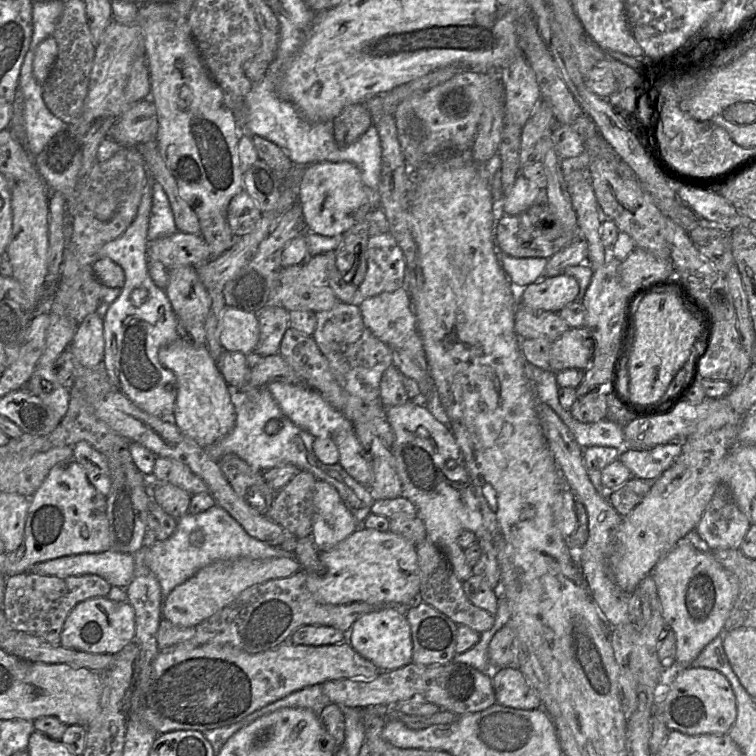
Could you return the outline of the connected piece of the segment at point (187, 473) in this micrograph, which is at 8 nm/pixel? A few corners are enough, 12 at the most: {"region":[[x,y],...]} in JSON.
{"region":[[156,457],[155,482],[168,482],[190,495],[208,492],[184,463]]}

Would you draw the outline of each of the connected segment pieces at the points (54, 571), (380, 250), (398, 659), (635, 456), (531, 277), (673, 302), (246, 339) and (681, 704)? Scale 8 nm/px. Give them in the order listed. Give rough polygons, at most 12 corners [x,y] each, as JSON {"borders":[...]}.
{"borders":[[[108,550],[36,564],[38,574],[94,574],[124,589],[135,576],[133,554]],[[390,232],[370,236],[359,298],[404,285],[406,263]],[[404,610],[358,618],[346,641],[380,671],[411,662]],[[682,441],[621,451],[633,477],[655,481],[673,465]],[[496,244],[507,277],[519,290],[537,282],[549,258],[517,258]],[[673,292],[636,306],[628,397],[650,407],[692,377],[701,320]],[[226,306],[225,350],[248,354],[259,340],[258,315]],[[682,669],[662,689],[666,727],[726,734],[736,719],[728,679]]]}

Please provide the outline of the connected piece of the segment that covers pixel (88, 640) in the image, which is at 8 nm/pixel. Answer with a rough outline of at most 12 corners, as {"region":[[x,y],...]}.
{"region":[[94,597],[67,616],[60,644],[115,654],[134,640],[128,601]]}

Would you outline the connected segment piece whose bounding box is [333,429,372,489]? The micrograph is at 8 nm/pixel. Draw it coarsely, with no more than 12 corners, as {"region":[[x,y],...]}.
{"region":[[354,429],[333,439],[339,464],[370,489],[372,470]]}

